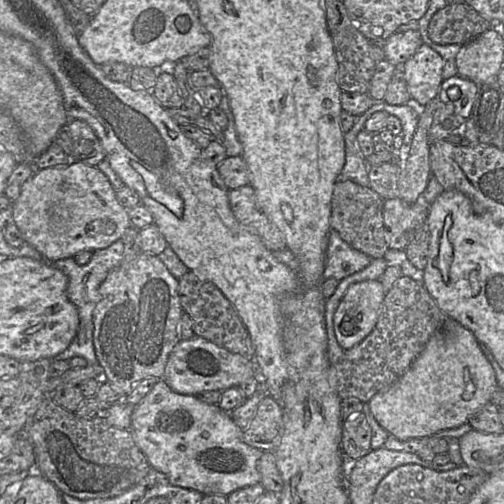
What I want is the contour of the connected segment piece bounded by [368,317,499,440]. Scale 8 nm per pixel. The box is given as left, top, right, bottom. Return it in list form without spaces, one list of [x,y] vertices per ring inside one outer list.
[[[446,317],[440,330],[427,342],[423,351],[405,373],[384,390],[376,393],[368,407],[377,422],[399,440],[428,438],[439,431],[456,428],[480,411],[498,389],[496,373],[473,333],[458,321]]]

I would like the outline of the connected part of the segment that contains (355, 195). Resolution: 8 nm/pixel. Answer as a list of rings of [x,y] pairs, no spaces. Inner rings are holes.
[[[337,180],[331,197],[330,227],[351,247],[371,259],[383,258],[387,249],[383,227],[383,200],[369,187],[351,180]]]

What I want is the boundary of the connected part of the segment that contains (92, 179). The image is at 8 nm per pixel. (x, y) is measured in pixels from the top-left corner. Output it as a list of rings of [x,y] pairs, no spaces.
[[[70,162],[65,166],[35,170],[23,184],[20,196],[11,202],[13,222],[24,241],[52,261],[74,258],[83,251],[100,250],[122,239],[131,226],[128,210],[116,199],[110,181],[96,166]]]

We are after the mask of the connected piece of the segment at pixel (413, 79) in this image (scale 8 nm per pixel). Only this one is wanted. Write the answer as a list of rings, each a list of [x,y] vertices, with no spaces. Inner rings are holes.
[[[422,44],[401,67],[410,96],[408,103],[423,107],[437,97],[443,82],[443,59],[437,52]]]

